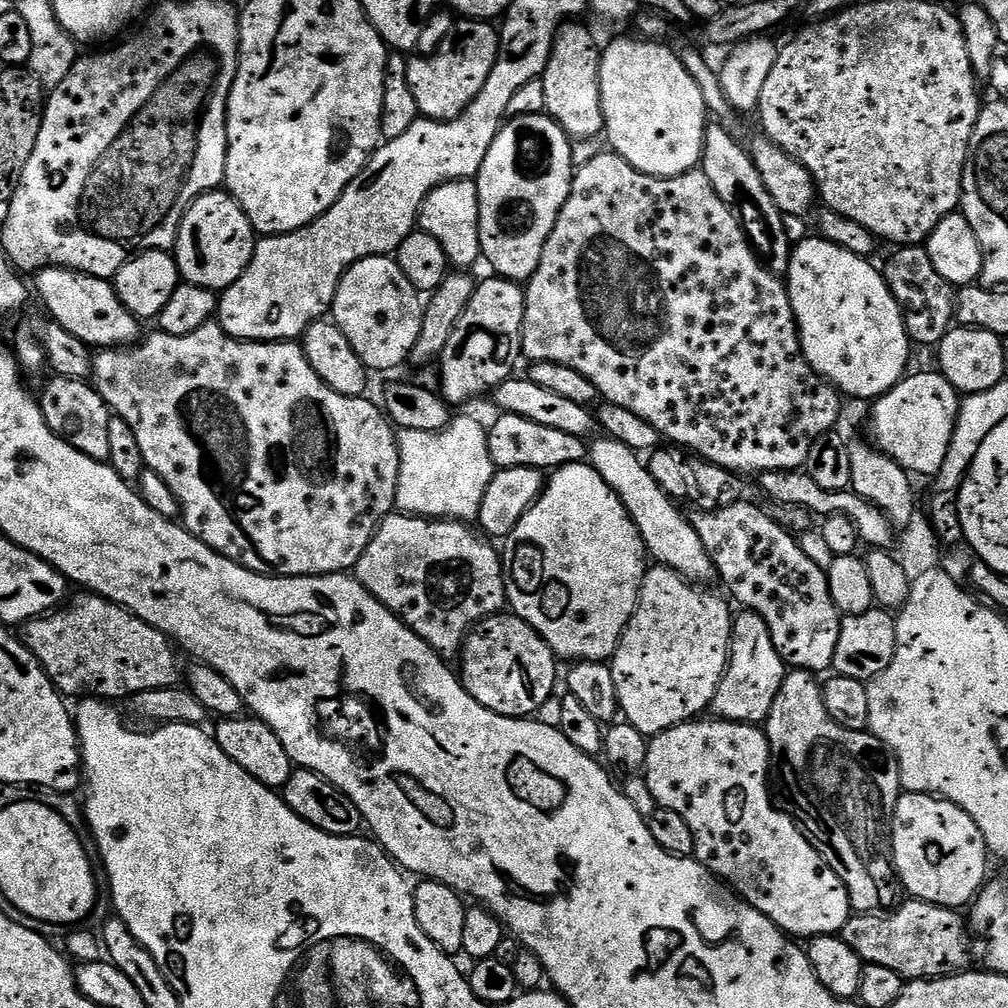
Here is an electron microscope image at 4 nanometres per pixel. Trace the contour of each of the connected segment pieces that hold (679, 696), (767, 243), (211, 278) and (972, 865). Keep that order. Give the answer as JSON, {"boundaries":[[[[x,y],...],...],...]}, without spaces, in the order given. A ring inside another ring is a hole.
{"boundaries":[[[[652,566],[645,571],[636,612],[610,661],[623,719],[633,724],[644,737],[657,736],[667,728],[686,724],[707,713],[728,669],[734,612],[728,609],[727,599],[724,601],[722,597],[704,591],[708,590],[685,580],[669,568]]],[[[709,123],[704,141],[702,170],[706,178],[710,178],[710,186],[714,186],[718,198],[726,202],[728,209],[744,225],[748,243],[755,248],[756,255],[760,257],[768,271],[777,274],[787,273],[793,245],[789,243],[783,225],[785,215],[778,210],[778,206],[774,206],[774,198],[770,198],[766,185],[762,183],[762,174],[758,174],[747,147],[743,143],[739,144],[740,142],[720,124]]],[[[224,190],[205,192],[189,206],[180,224],[174,249],[176,266],[187,283],[223,290],[244,273],[256,248],[257,239],[252,223],[233,196]]],[[[904,792],[900,797],[896,813],[892,819],[892,862],[896,865],[896,875],[900,877],[903,891],[909,897],[924,900],[927,904],[941,904],[943,908],[957,910],[971,905],[986,883],[990,853],[984,844],[982,830],[974,826],[974,818],[966,814],[949,800],[938,796],[927,796],[921,792]]]]}

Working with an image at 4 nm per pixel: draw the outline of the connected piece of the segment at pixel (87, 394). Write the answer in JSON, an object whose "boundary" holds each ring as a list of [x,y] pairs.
{"boundary":[[[56,376],[48,384],[44,396],[39,397],[40,408],[46,422],[55,436],[61,436],[74,450],[101,462],[107,461],[110,454],[110,422],[113,413],[106,401],[88,380],[71,380]]]}

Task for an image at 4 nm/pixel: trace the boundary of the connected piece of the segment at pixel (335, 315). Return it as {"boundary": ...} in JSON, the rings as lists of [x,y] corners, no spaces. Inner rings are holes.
{"boundary":[[[391,255],[371,256],[360,260],[348,272],[345,272],[336,291],[330,316],[340,327],[342,334],[350,338],[350,346],[354,346],[358,358],[362,358],[362,362],[369,370],[373,373],[388,372],[391,368],[398,367],[403,360],[407,361],[411,357],[414,346],[418,342],[418,334],[422,334],[425,307],[421,293],[417,292],[410,278],[402,274],[400,265]]]}

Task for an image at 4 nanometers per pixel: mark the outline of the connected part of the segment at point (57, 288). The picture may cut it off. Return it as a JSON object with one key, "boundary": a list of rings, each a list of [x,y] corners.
{"boundary":[[[55,266],[39,269],[35,273],[34,279],[36,279],[35,295],[36,292],[40,295],[40,300],[52,315],[50,317],[54,323],[62,326],[62,330],[74,334],[74,338],[78,338],[83,344],[96,350],[119,350],[125,346],[135,345],[141,339],[141,321],[137,320],[134,314],[130,314],[130,310],[126,310],[126,306],[122,306],[122,298],[118,298],[112,280],[86,276],[74,271],[73,268],[57,268]]]}

